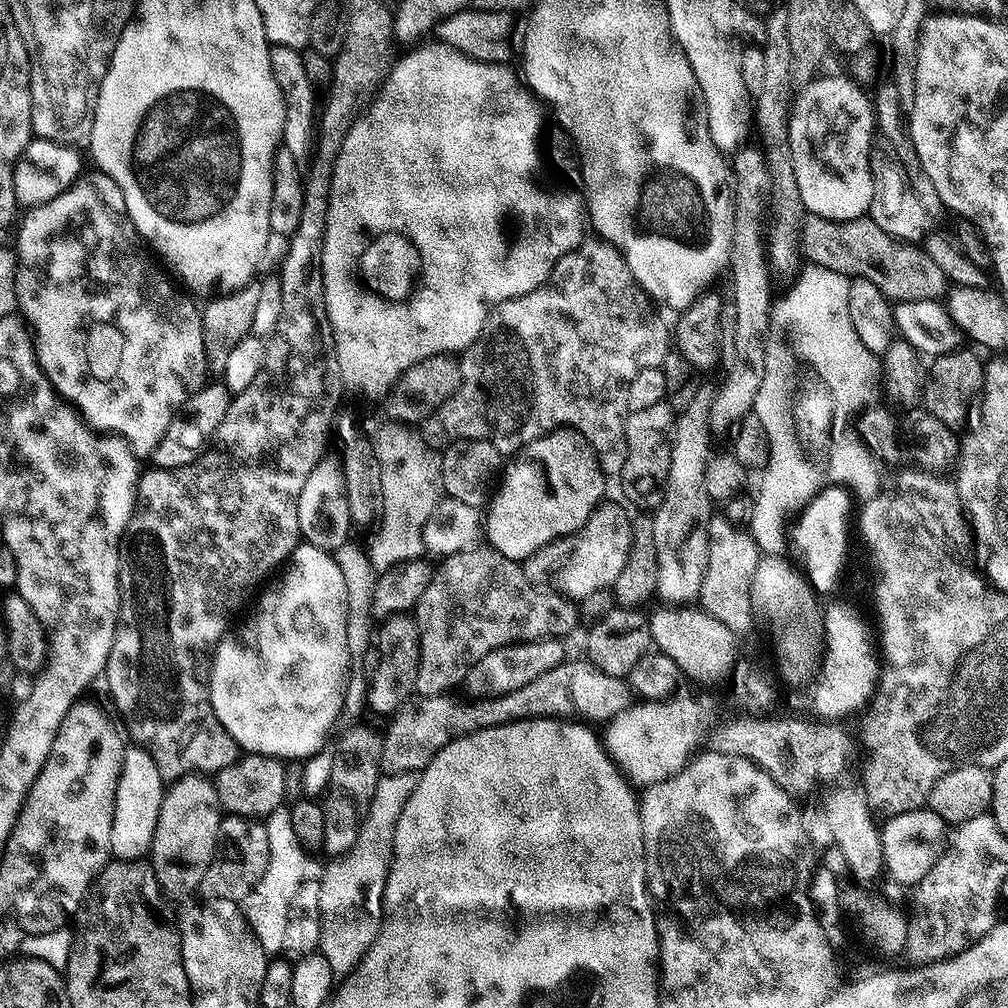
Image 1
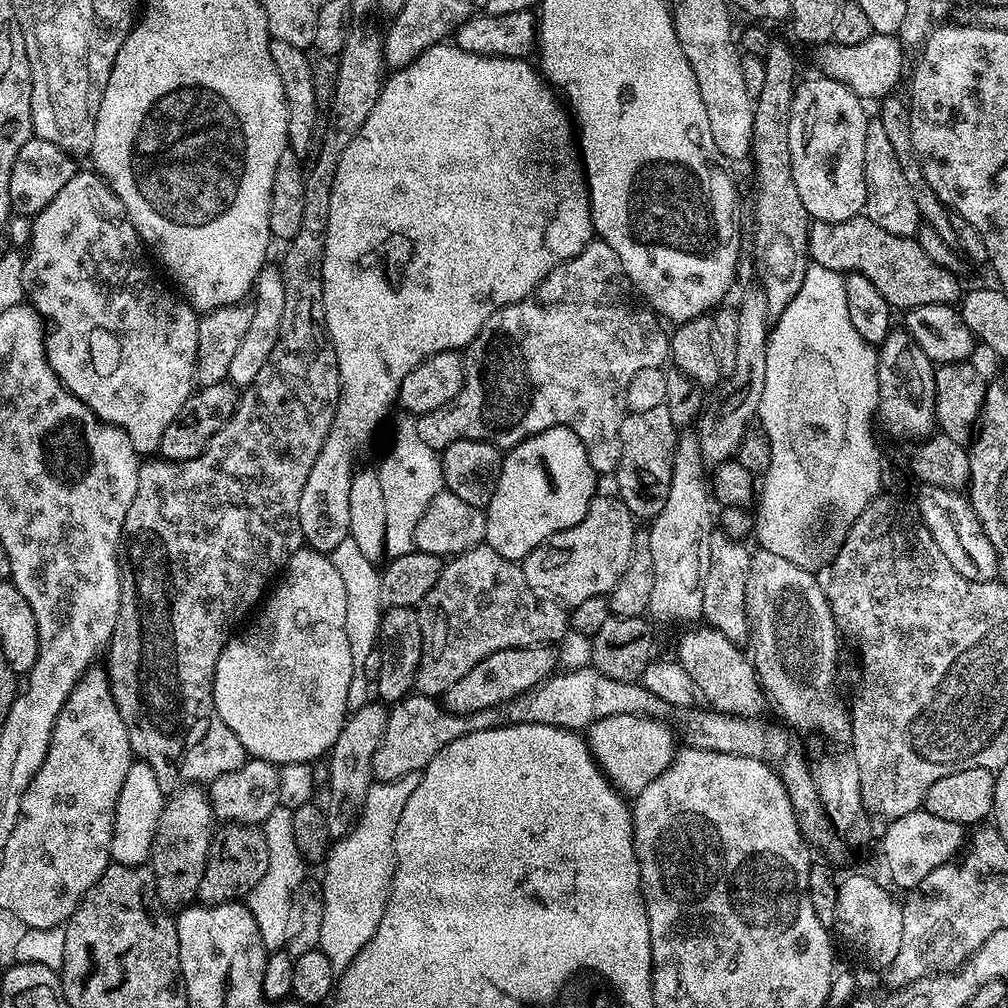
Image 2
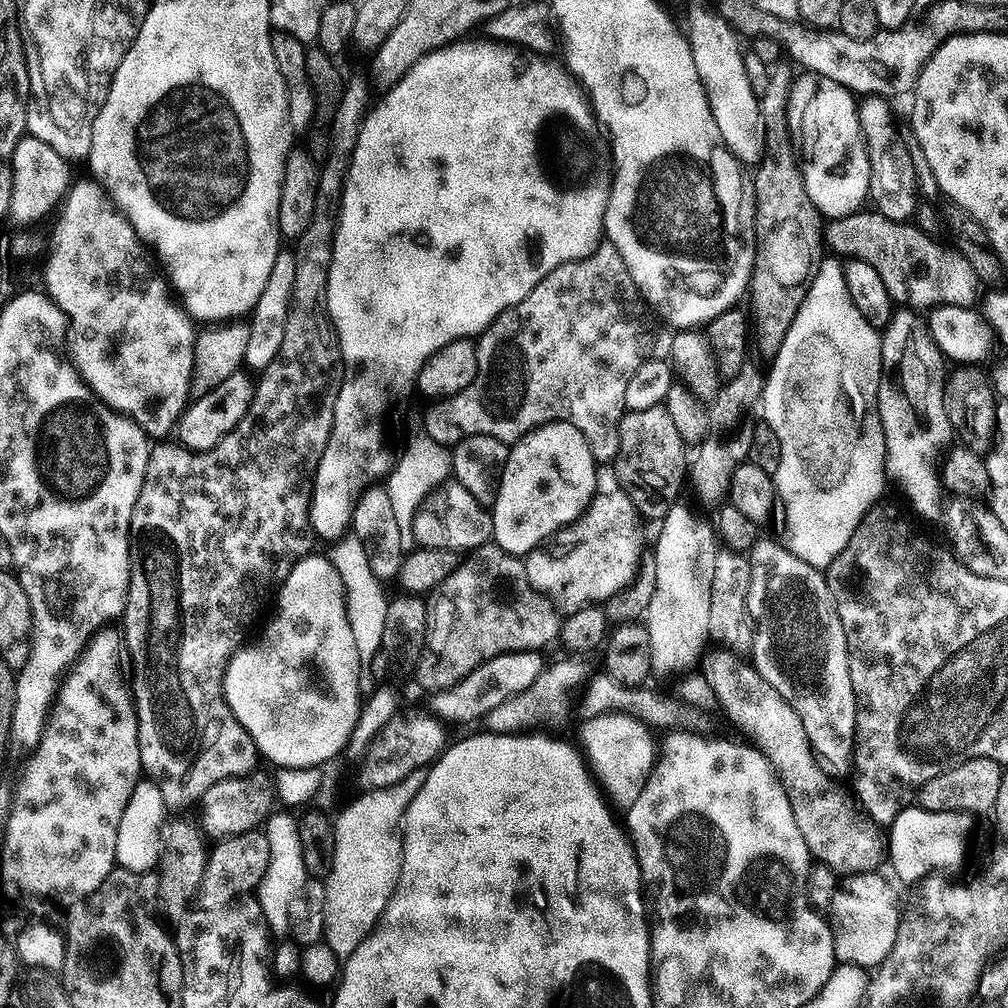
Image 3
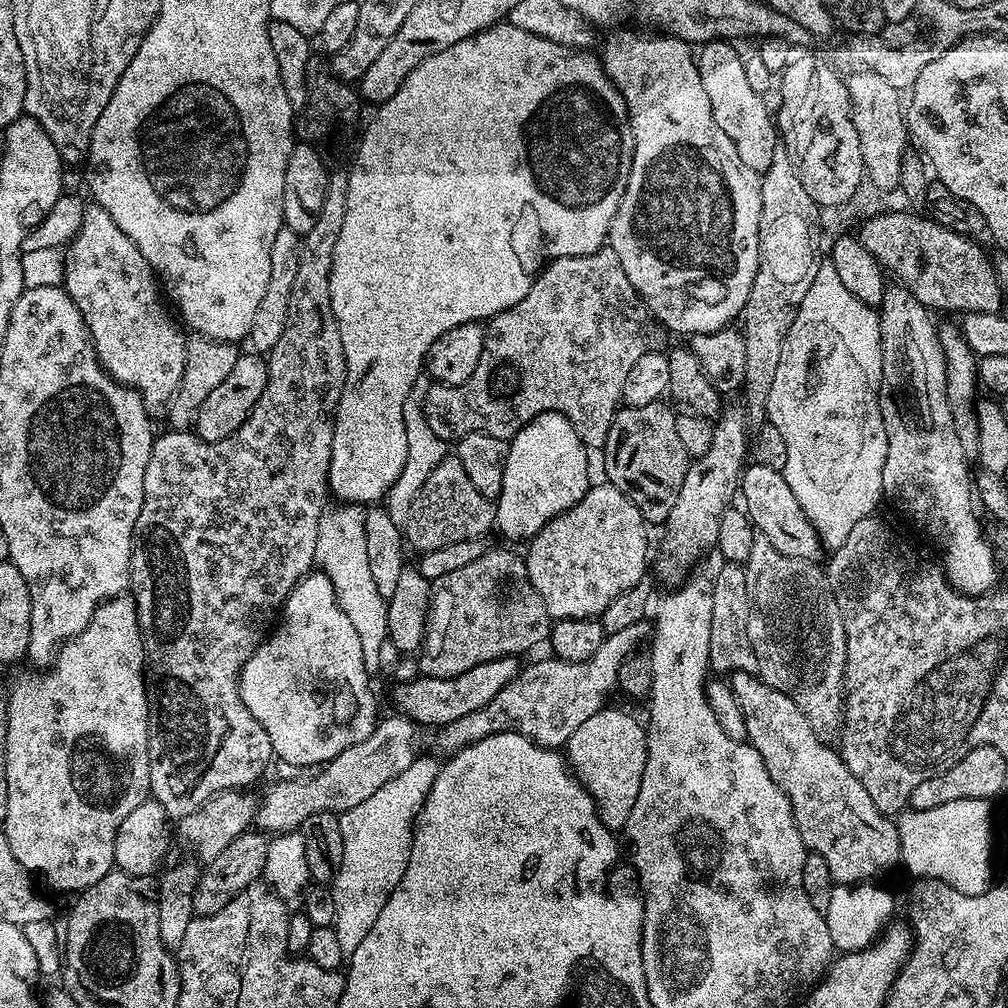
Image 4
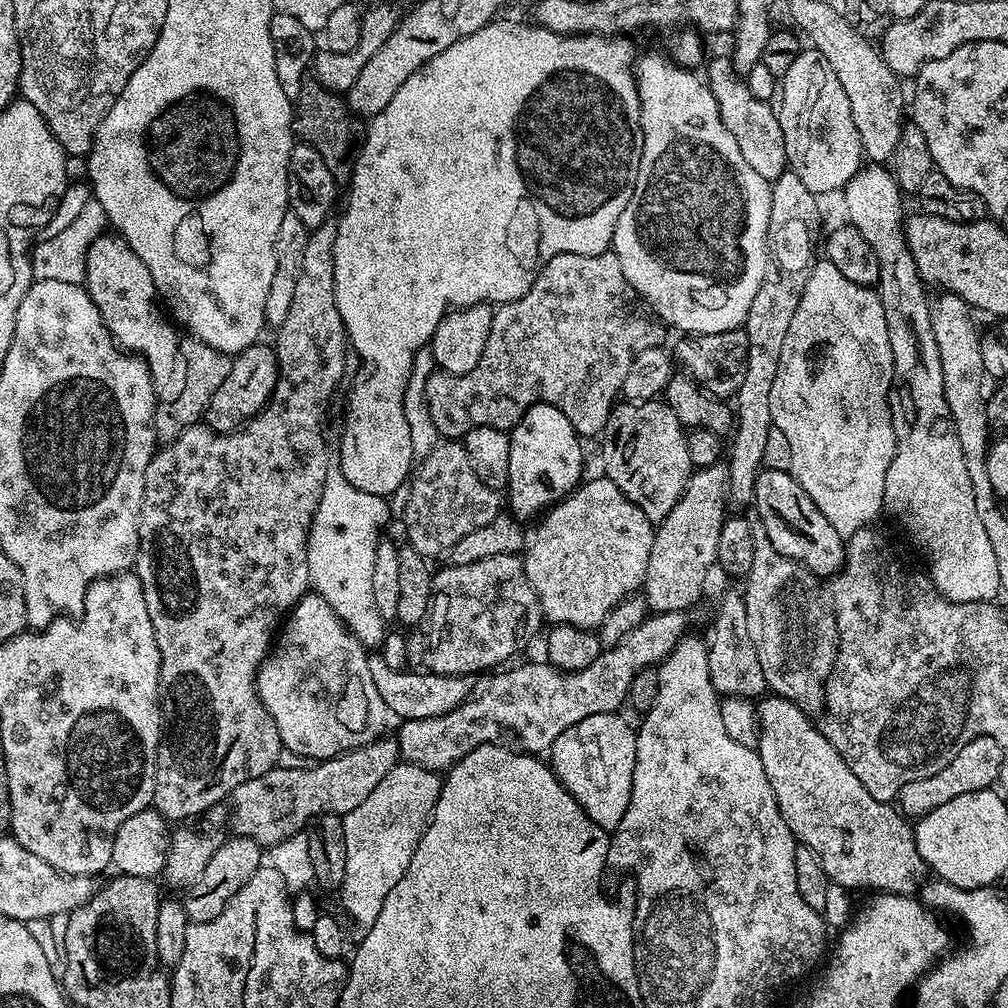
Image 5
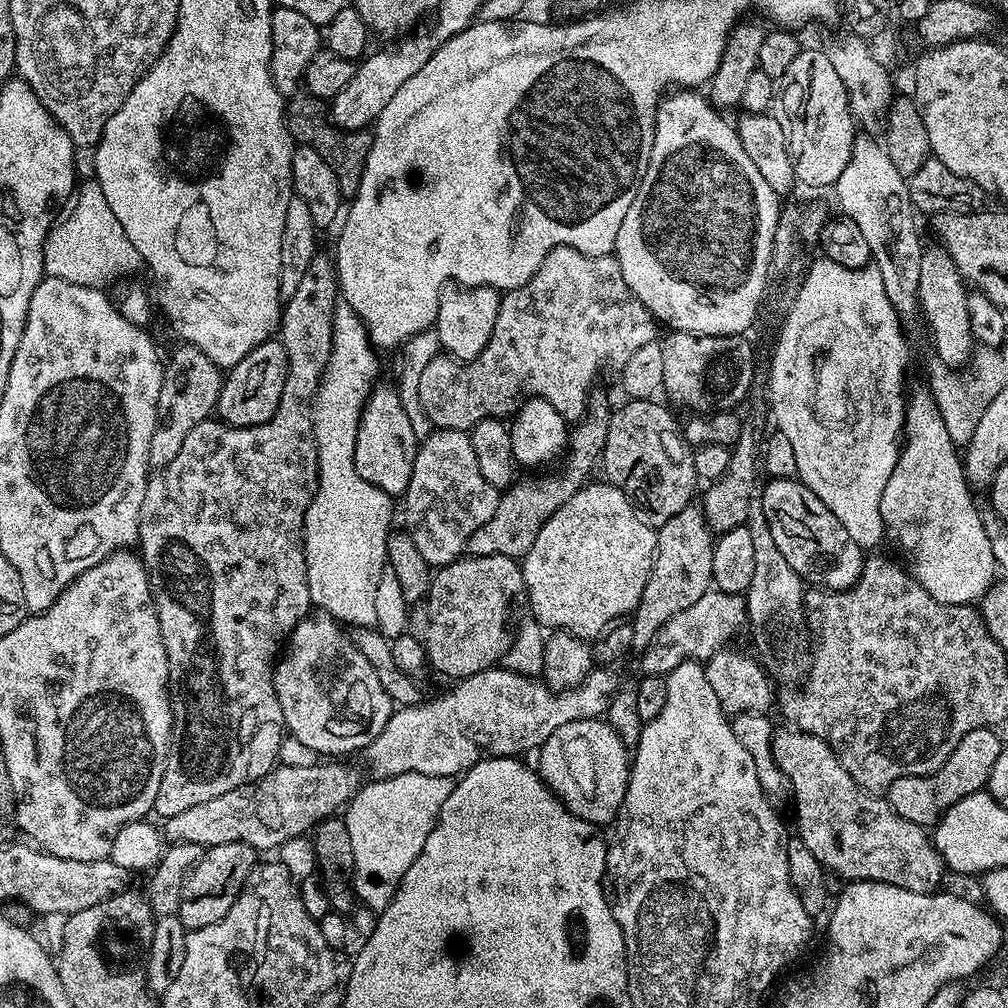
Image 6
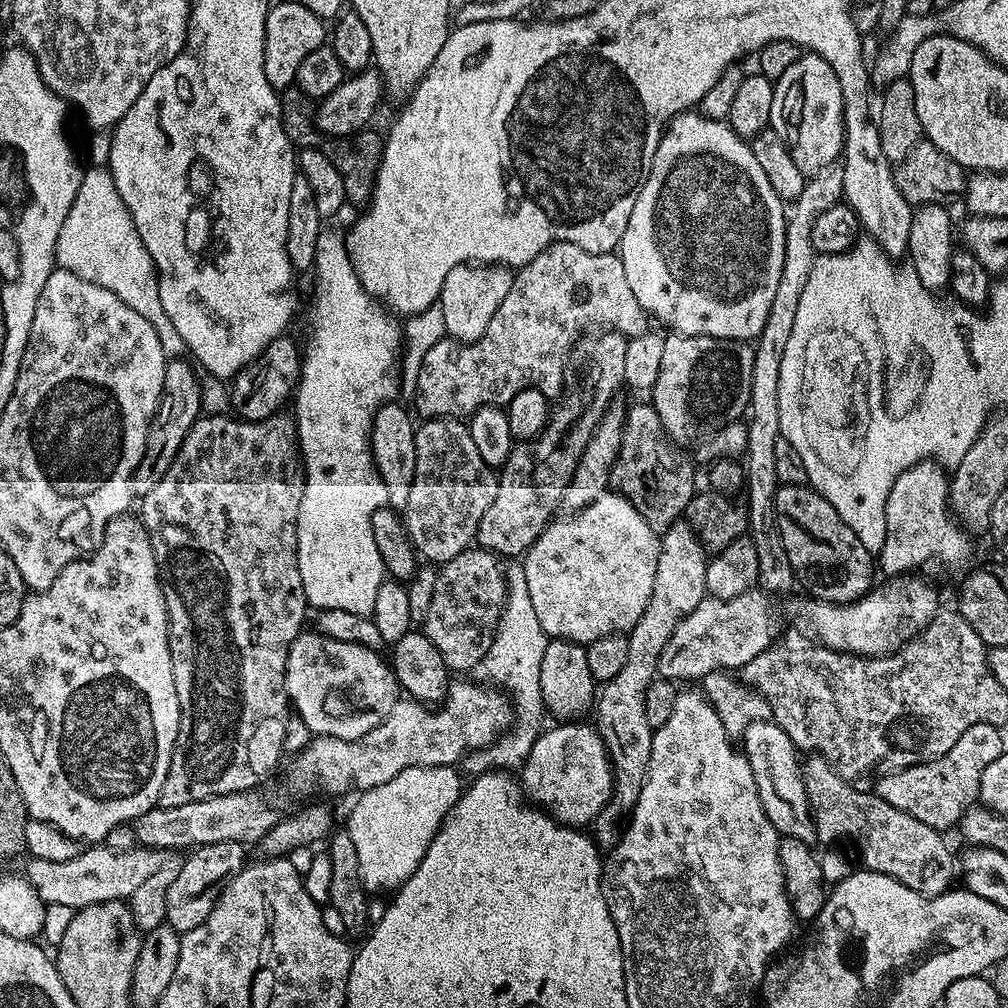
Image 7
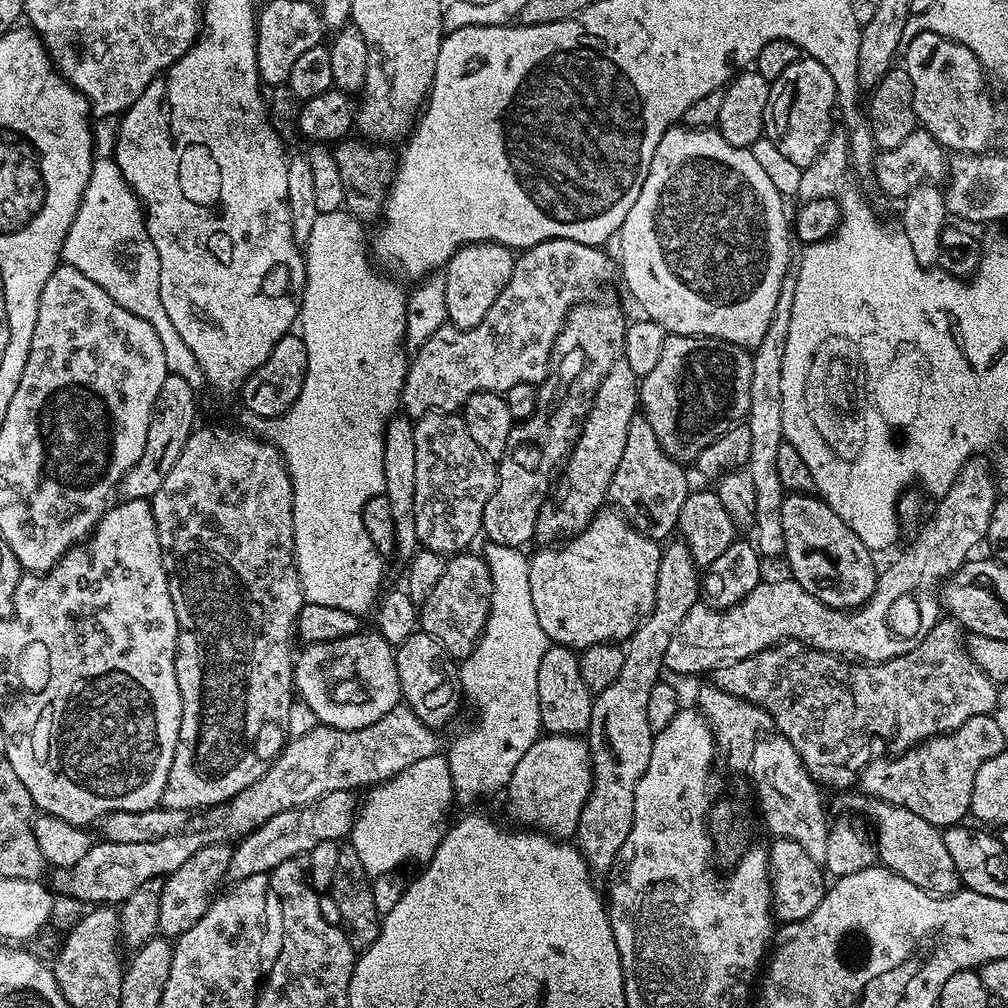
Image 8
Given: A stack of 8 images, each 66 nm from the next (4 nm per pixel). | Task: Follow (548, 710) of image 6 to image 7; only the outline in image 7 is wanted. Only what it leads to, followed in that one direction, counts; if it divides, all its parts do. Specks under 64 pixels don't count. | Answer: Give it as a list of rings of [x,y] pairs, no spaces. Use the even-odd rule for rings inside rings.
[[[468,678],[461,684],[449,683],[448,695],[444,697],[442,706],[429,710],[425,705],[411,699],[397,699],[391,714],[370,734],[362,734],[357,740],[342,740],[329,736],[318,736],[309,739],[308,745],[301,752],[295,753],[292,769],[288,772],[288,780],[296,788],[321,788],[324,792],[333,792],[340,796],[343,792],[359,794],[374,786],[382,786],[382,782],[390,782],[394,774],[402,774],[410,766],[453,766],[459,765],[465,755],[486,748],[498,736],[509,731],[514,719],[512,701],[500,689],[483,682],[471,684]]]

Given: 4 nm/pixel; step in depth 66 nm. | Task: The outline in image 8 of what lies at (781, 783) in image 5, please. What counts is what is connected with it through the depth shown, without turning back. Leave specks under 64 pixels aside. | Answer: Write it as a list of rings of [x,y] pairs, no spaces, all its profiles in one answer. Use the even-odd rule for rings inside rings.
[[[868,798],[863,802],[863,815],[867,823],[874,826],[876,855],[883,867],[897,872],[899,876],[906,878],[906,882],[914,882],[914,886],[931,896],[953,896],[955,892],[961,891],[960,872],[954,866],[954,858],[950,858],[950,850],[946,850],[941,829],[926,822],[926,818],[918,818],[918,814],[888,804],[885,800]]]

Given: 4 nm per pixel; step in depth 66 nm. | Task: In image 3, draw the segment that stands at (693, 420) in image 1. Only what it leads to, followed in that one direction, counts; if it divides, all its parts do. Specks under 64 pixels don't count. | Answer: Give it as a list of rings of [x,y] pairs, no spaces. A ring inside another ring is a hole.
[[[677,502],[672,505],[672,509],[665,514],[664,519],[659,521],[658,528],[660,533],[656,536],[656,549],[654,549],[654,555],[656,558],[656,581],[654,582],[654,598],[650,598],[650,606],[646,610],[646,614],[643,618],[643,625],[648,629],[650,634],[650,650],[652,651],[652,670],[658,677],[660,676],[672,676],[675,672],[679,674],[687,673],[689,670],[695,669],[697,666],[696,659],[700,655],[703,657],[704,643],[709,643],[710,637],[708,635],[708,627],[710,626],[710,582],[714,582],[714,562],[716,561],[716,553],[718,551],[718,537],[714,531],[711,523],[706,524],[704,521],[699,520],[694,513],[688,508],[683,508],[683,503]]]

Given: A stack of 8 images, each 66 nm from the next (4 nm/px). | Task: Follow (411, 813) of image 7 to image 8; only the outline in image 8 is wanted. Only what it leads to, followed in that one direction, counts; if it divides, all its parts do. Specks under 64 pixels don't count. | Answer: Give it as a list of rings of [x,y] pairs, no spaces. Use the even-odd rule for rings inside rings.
[[[437,754],[422,758],[391,780],[371,789],[368,801],[363,801],[350,833],[350,847],[362,858],[369,877],[384,876],[411,860],[431,860],[446,831],[444,819],[454,805],[452,779],[448,757]]]

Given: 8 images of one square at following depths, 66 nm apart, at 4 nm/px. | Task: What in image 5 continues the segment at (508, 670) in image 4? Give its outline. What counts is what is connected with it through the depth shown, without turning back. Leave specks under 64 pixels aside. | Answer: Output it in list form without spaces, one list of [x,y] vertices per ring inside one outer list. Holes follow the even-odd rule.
[[[379,654],[369,655],[368,665],[374,678],[374,687],[388,707],[393,717],[400,716],[401,721],[438,718],[455,708],[461,708],[473,695],[474,683],[470,676],[439,676],[427,670],[401,670],[386,666],[384,657]]]

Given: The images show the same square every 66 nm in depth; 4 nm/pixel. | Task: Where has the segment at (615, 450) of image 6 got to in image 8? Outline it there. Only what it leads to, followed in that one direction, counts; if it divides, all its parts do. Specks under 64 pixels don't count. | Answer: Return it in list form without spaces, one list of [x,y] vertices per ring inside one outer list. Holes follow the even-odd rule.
[[[638,414],[630,422],[626,450],[622,450],[622,462],[618,462],[608,487],[608,500],[617,504],[613,505],[620,515],[641,534],[657,542],[667,541],[677,531],[676,523],[678,514],[682,514],[682,502],[690,498],[688,476],[684,472],[687,471],[658,446],[651,419],[644,417],[643,420],[643,415]]]

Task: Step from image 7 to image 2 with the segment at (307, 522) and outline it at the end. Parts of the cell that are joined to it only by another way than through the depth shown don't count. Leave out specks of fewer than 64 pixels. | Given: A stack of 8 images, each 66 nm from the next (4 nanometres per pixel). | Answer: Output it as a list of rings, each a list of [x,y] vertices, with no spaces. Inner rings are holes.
[[[346,539],[338,542],[336,549],[330,554],[334,570],[338,570],[342,578],[342,586],[346,586],[346,634],[350,642],[350,652],[354,658],[354,674],[352,675],[351,699],[364,702],[370,696],[370,682],[366,679],[365,662],[370,654],[377,651],[380,639],[380,618],[382,605],[380,603],[380,574],[381,569],[373,561],[358,550],[358,542]]]

